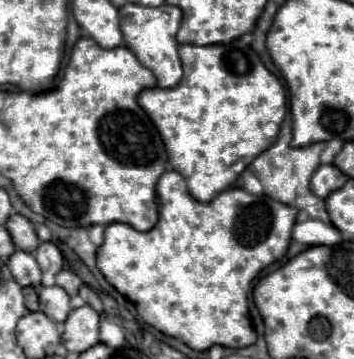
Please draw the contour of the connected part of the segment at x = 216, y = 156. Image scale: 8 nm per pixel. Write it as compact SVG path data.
M240 42L214 46L182 44L178 52L184 68L182 82L176 88L148 88L140 92L138 104L158 128L168 152L168 162L186 178L188 192L200 202L210 202L236 182L254 156L274 144L286 116L286 92L282 82L264 68L258 54Z

